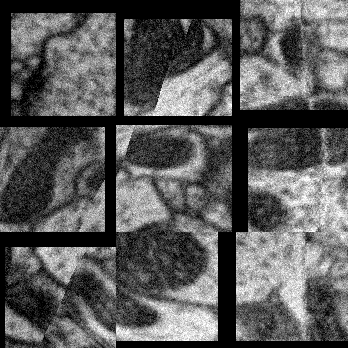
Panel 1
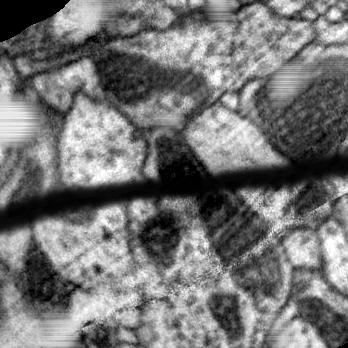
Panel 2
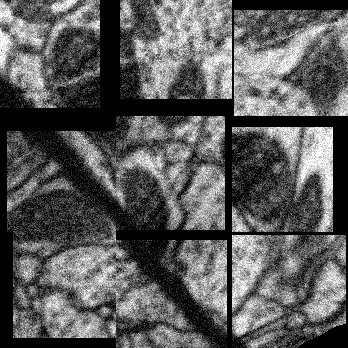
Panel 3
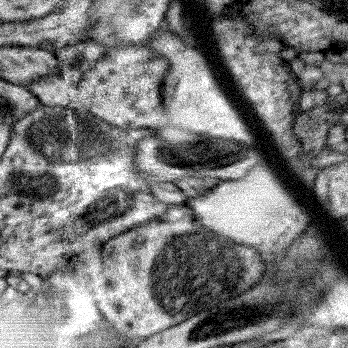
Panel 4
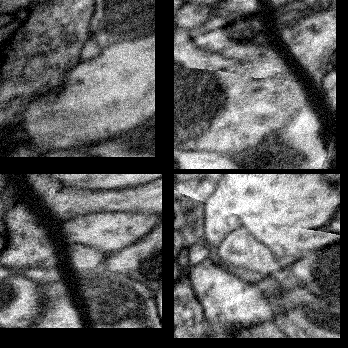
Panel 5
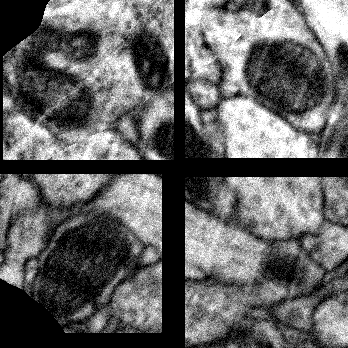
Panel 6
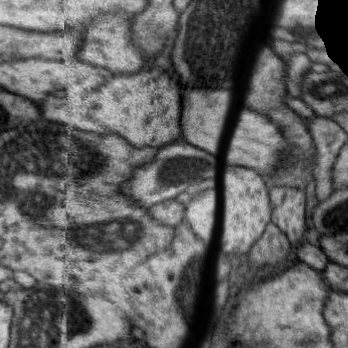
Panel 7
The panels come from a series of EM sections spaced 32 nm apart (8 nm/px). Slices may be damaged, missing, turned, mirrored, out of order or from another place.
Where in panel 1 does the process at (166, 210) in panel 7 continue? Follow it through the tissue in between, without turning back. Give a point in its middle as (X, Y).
(196, 195)

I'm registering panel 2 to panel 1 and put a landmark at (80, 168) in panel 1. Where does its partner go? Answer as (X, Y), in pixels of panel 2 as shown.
(169, 121)

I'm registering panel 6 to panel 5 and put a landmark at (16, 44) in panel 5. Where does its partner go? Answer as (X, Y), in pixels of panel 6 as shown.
(213, 335)

